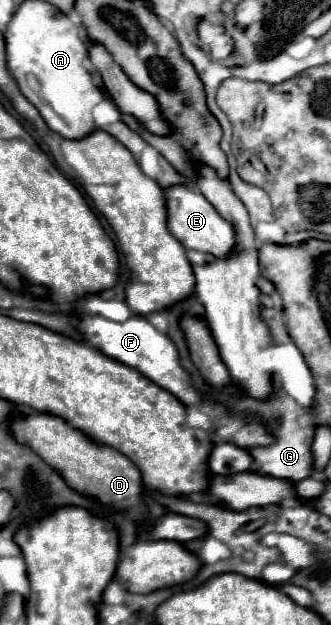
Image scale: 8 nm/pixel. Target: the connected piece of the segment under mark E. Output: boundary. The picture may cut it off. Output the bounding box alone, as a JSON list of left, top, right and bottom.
[165,187,237,259]

